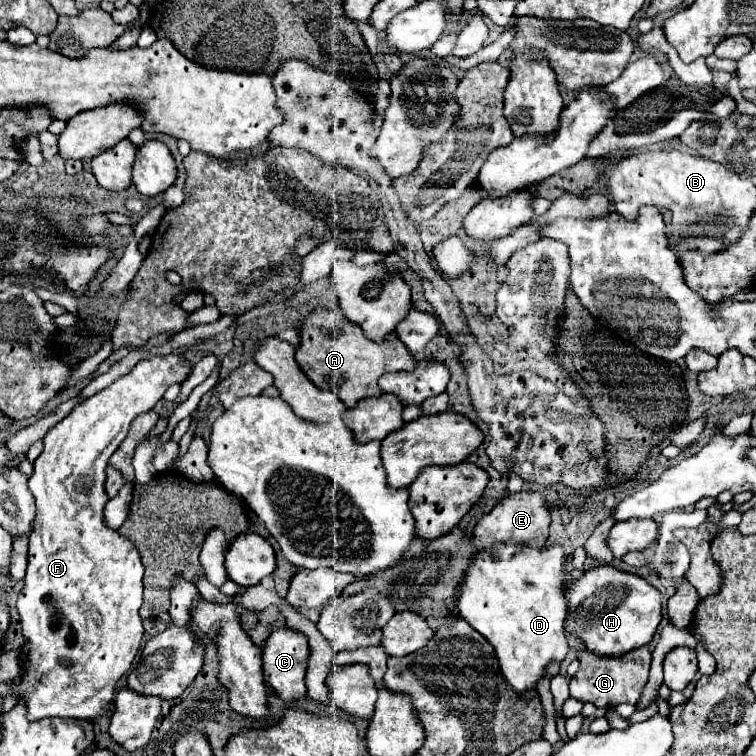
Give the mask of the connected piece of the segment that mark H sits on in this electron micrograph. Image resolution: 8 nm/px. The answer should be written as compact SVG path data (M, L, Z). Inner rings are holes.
M611 565L593 567L579 579L565 581L563 591L569 607L565 629L599 657L623 657L631 649L647 645L661 621L661 593L643 577Z

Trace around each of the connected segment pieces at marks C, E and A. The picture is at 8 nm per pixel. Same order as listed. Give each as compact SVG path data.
M281 627L275 629L263 649L263 673L265 673L265 681L267 685L273 689L275 695L279 695L283 701L297 701L301 697L307 695L307 687L305 687L305 673L307 673L307 653L309 653L309 645L307 645L307 637Z
M515 493L499 501L491 509L491 513L483 515L483 519L473 529L471 545L475 553L481 553L483 549L489 549L495 543L507 543L507 541L535 545L541 549L549 537L549 523L551 523L549 509L545 505L545 499L539 493Z
M327 307L313 309L301 323L299 323L299 337L301 343L295 351L295 359L303 373L319 387L333 391L345 407L357 405L363 397L377 397L381 389L377 385L383 373L395 371L411 371L417 365L415 355L391 333L383 343L375 343L363 335L359 325L347 321L343 313L335 313Z

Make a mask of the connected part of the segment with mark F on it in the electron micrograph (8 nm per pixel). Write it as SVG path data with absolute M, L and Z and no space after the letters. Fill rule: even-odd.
M167 355L167 357L151 357L149 361L141 361L133 367L133 371L129 371L127 375L119 377L115 383L111 383L107 389L99 391L97 395L85 399L83 403L79 403L63 421L59 421L53 429L49 429L49 433L43 437L45 441L45 449L43 453L37 457L37 461L33 463L33 475L29 479L29 491L35 497L35 505L37 505L37 517L33 523L33 531L29 535L29 565L27 565L27 575L25 575L25 589L19 593L17 597L17 611L21 615L21 631L25 637L25 643L21 645L21 661L23 661L23 671L21 671L21 683L13 689L13 695L25 703L27 707L27 719L29 721L39 721L45 717L71 717L71 719L79 719L79 721L95 721L97 717L105 715L111 711L111 703L113 703L113 693L117 689L119 679L129 671L139 647L141 647L141 639L143 639L143 625L141 625L141 617L139 617L139 607L141 607L141 595L143 595L143 565L141 565L141 557L139 551L135 549L135 545L121 537L117 531L109 529L105 525L103 519L103 509L105 503L109 501L105 495L105 467L109 457L117 451L117 447L121 445L121 441L125 439L131 421L141 415L147 413L155 407L155 403L163 397L163 393L167 391L169 385L173 383L181 383L187 375L189 375L191 367L185 359L181 359L179 355Z

